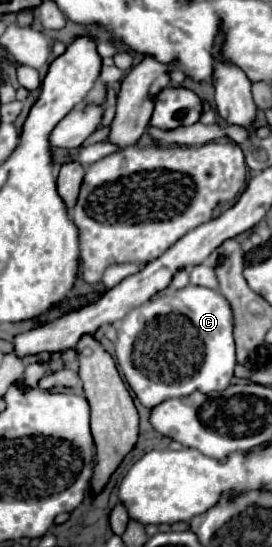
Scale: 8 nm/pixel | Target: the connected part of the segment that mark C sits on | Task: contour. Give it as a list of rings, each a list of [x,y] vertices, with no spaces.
[[[199,286],[153,296],[143,306],[133,308],[117,324],[117,362],[127,384],[145,408],[155,408],[167,398],[187,396],[195,390],[201,390],[203,394],[225,390],[231,384],[235,368],[233,312],[229,302],[217,290]]]

